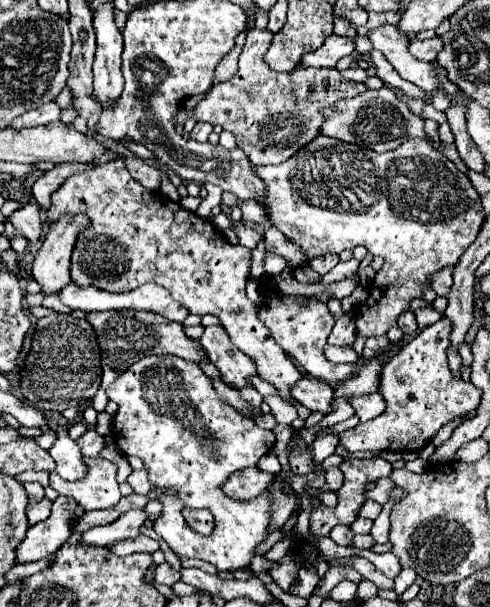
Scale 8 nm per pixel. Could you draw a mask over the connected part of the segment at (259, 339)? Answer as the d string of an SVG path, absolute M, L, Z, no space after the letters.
M115 160L109 164L99 164L95 170L73 174L65 180L65 184L53 192L51 208L47 210L47 220L53 222L61 214L75 214L85 212L93 228L79 234L73 256L71 256L71 280L79 286L97 286L101 290L109 292L129 292L135 290L147 282L155 282L169 290L175 302L191 310L191 314L215 314L221 322L221 326L229 332L229 338L233 344L249 354L257 362L257 374L273 384L277 388L277 394L287 404L293 404L289 398L289 388L301 380L301 372L293 364L293 360L283 352L283 348L273 340L269 328L261 324L257 318L257 308L253 302L245 296L245 284L249 276L249 248L245 246L233 246L227 242L225 234L215 228L209 220L197 216L195 212L189 212L181 208L177 202L165 198L163 194L151 194L147 188L143 188L139 182L131 178L131 174L125 168L123 160Z

